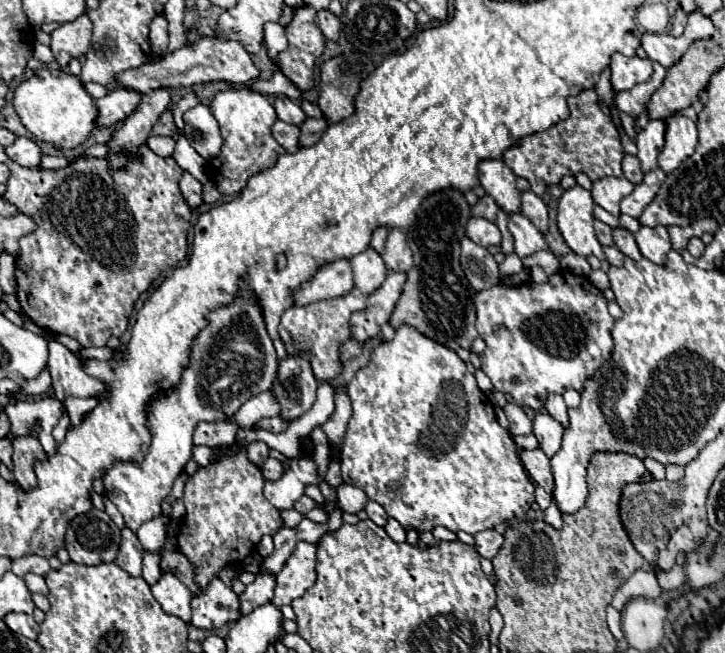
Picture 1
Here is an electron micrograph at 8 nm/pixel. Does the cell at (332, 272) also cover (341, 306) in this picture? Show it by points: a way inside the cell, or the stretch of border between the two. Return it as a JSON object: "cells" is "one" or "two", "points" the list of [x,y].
{"cells":"two","points":[[294,304],[296,306],[305,306],[315,301],[340,297],[345,295],[345,293],[349,293],[354,286]]}

